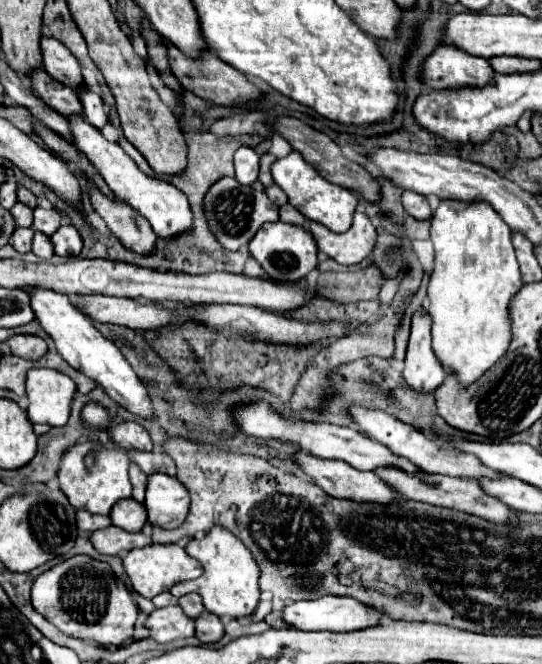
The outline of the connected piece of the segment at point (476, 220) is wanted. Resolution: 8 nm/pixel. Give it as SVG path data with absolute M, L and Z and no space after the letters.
M442 199L432 217L434 271L428 285L426 311L432 317L432 347L440 363L458 375L462 385L476 381L508 349L508 303L522 287L510 227L490 203L458 203Z

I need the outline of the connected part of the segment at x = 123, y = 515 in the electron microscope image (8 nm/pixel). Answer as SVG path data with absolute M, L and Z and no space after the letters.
M120 499L110 511L112 525L128 531L138 533L146 523L146 507L134 499Z

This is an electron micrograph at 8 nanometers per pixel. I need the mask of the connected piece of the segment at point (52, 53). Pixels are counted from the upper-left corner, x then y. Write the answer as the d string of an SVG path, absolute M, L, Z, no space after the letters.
M42 37L40 47L42 47L42 67L50 77L72 89L84 81L76 57L68 51L64 43L60 43L54 37Z

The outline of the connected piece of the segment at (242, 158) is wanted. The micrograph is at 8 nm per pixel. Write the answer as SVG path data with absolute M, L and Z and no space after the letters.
M240 147L234 155L236 179L242 185L252 185L258 179L258 153L250 147Z

